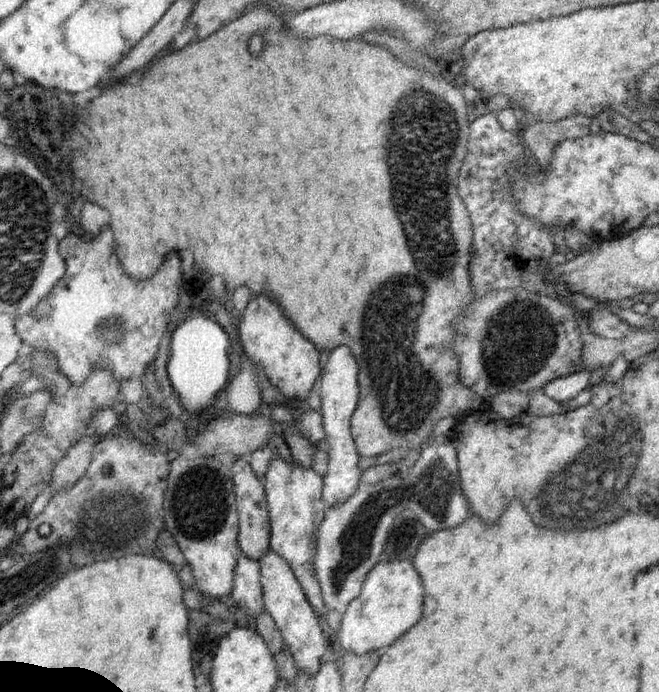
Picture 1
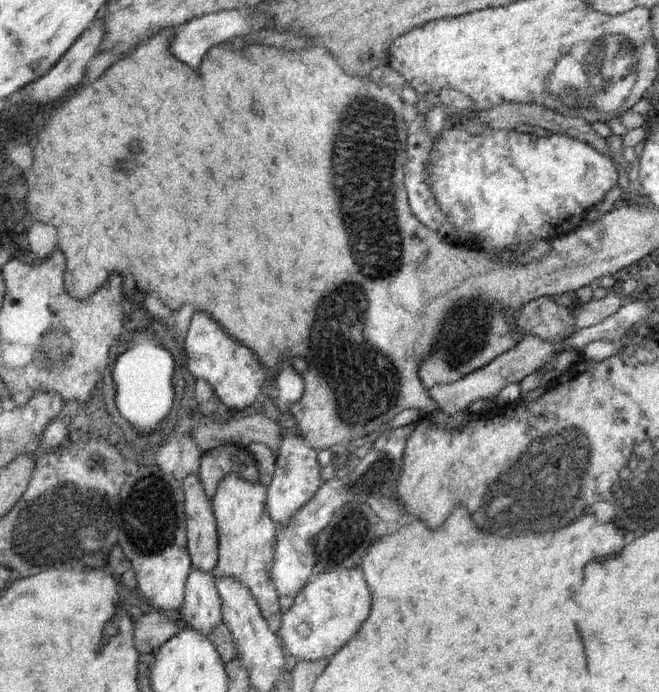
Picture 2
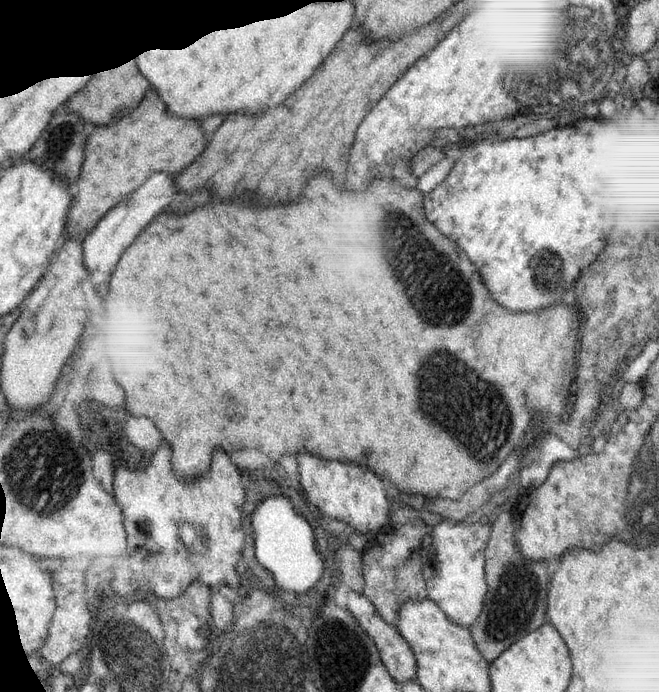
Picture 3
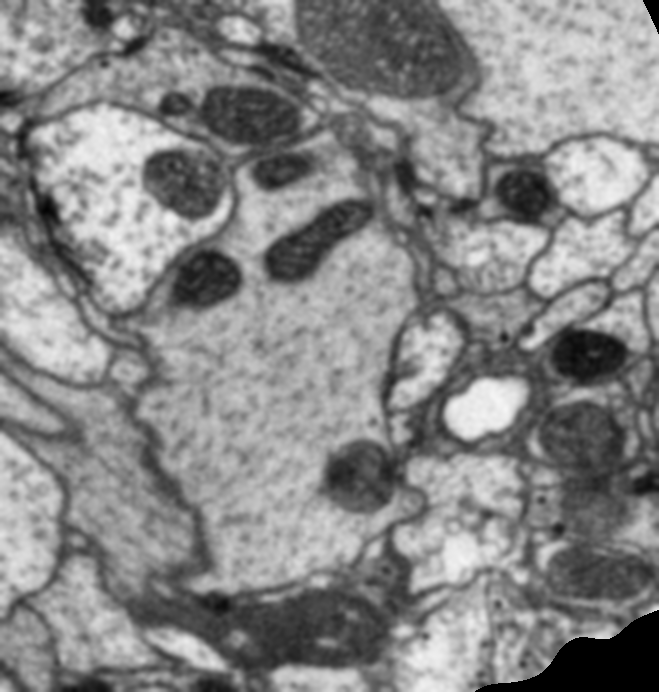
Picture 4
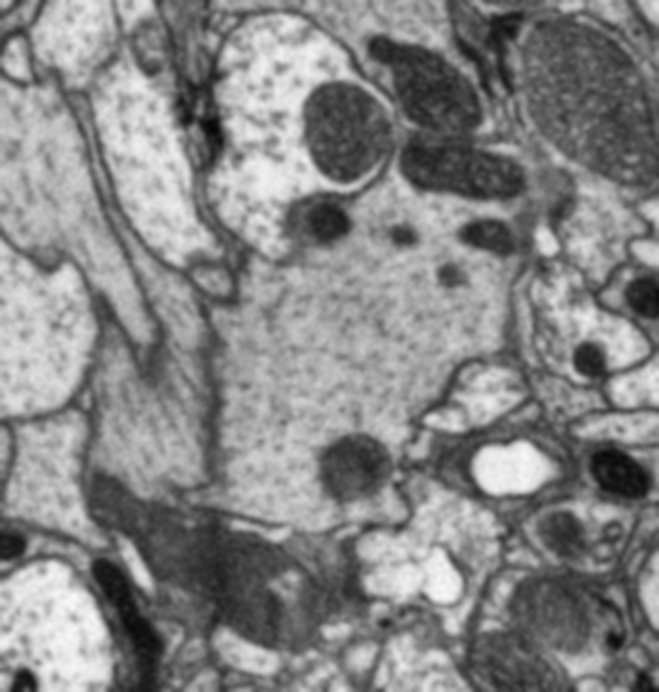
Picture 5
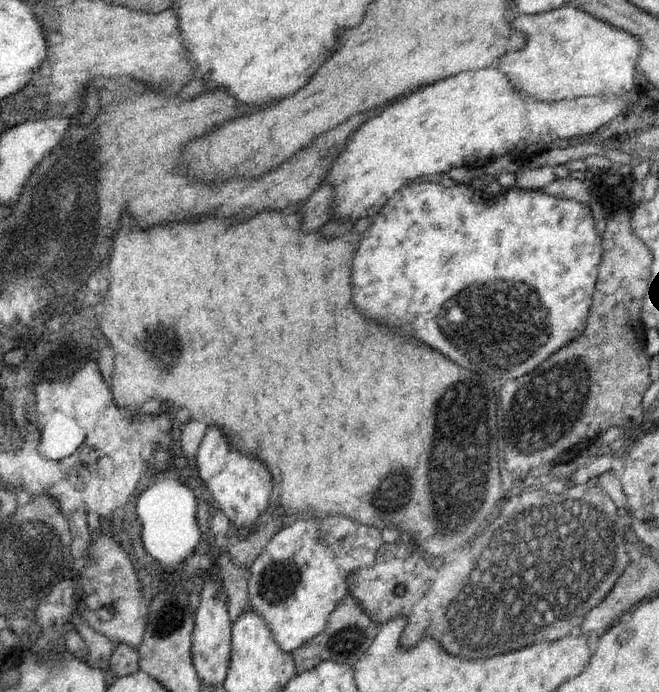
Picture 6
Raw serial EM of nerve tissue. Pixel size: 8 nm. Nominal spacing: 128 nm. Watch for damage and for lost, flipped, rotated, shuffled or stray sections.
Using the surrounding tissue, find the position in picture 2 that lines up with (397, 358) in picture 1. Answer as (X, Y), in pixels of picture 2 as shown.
(340, 355)

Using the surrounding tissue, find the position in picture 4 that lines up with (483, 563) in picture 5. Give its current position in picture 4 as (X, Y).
(523, 494)

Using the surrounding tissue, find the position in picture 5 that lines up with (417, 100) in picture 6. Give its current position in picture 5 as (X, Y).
(121, 200)

